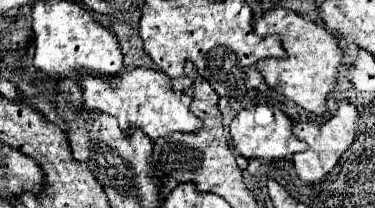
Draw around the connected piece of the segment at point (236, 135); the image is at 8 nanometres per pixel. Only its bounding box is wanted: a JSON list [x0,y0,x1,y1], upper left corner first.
[229,106,307,160]

